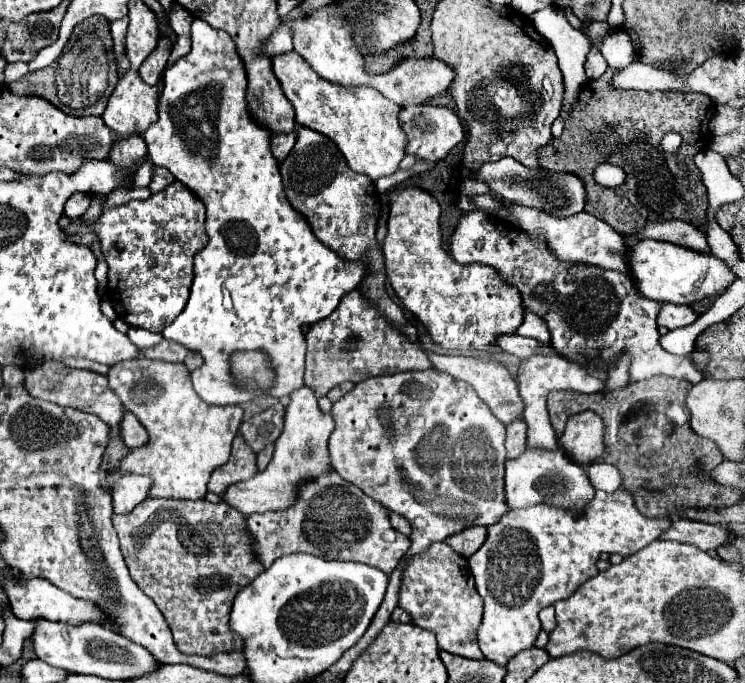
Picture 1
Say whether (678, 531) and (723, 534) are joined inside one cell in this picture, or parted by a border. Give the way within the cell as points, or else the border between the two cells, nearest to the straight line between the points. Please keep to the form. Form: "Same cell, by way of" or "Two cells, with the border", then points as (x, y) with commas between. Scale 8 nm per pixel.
Same cell, by way of (699, 538)

